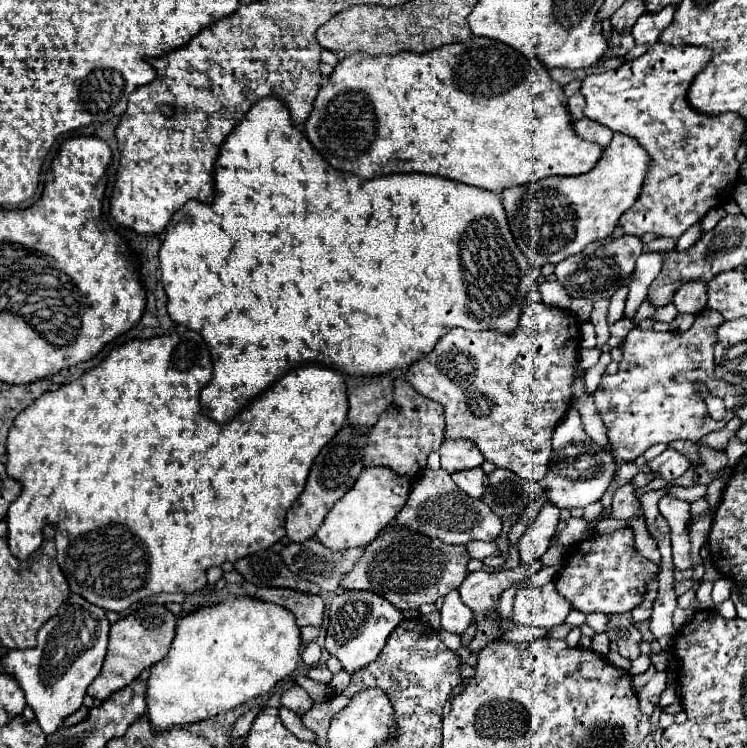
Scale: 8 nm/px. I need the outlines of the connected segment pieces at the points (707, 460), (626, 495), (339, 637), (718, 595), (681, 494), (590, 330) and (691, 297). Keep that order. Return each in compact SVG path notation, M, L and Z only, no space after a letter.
M699 446L699 456L703 460L703 466L711 472L711 470L719 470L723 466L727 466L727 456L725 452L715 452L709 446Z
M623 484L615 490L613 494L613 518L617 520L625 520L631 516L639 514L639 500L633 496L633 486L631 484Z
M345 590L343 594L337 594L331 602L325 648L329 654L341 660L343 668L349 674L353 674L353 670L363 668L367 662L373 662L379 656L389 634L403 620L403 612L399 612L391 602L387 602L387 598L369 590Z
M721 578L721 580L717 580L715 586L713 586L713 592L711 592L713 602L719 604L719 602L727 600L729 594L731 594L731 580L729 580L729 578Z
M668 485L665 490L675 498L688 503L694 502L707 494L705 485L695 485L689 488Z
M589 320L581 322L581 346L595 346L595 326Z
M685 282L675 292L673 304L683 314L699 314L707 306L707 282Z

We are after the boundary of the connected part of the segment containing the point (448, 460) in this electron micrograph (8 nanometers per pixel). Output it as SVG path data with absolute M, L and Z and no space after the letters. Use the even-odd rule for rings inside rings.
M445 438L439 448L439 454L441 454L441 468L447 470L449 474L475 468L485 462L475 442L469 442L467 438Z

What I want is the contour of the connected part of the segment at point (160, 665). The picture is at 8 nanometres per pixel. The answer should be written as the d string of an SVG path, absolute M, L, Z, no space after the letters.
M227 594L219 604L179 618L169 654L151 668L147 680L147 716L155 728L169 728L237 708L289 676L301 658L299 648L301 628L291 610L253 596Z

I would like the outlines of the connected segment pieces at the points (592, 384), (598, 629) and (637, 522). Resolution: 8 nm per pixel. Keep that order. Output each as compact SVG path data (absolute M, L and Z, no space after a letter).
M601 354L597 366L595 366L595 368L589 368L589 370L585 372L585 390L587 390L589 396L595 394L597 386L599 386L599 382L601 382L601 376L603 376L603 372L605 372L605 366L607 366L609 362L611 362L611 356L609 356L609 354Z
M591 613L586 615L585 623L591 627L596 633L606 632L607 630L607 615L602 613Z
M641 512L641 516L637 516L637 518L631 518L631 520L627 522L627 526L629 526L629 528L633 528L634 530L636 539L635 548L637 548L637 550L639 550L639 552L645 556L645 558L655 562L655 564L659 564L660 567L661 555L658 551L655 540L648 532L643 512Z

